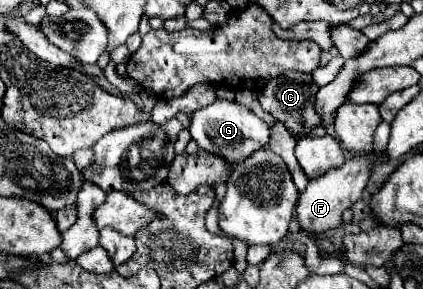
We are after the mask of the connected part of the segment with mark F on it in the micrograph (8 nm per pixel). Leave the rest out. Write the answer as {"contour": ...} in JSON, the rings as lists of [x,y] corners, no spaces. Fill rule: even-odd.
{"contour":[[[351,158],[343,166],[329,170],[317,180],[311,180],[309,186],[301,192],[295,210],[297,212],[295,220],[299,224],[299,230],[309,238],[315,238],[319,234],[339,228],[343,224],[343,212],[361,198],[361,192],[369,180],[369,172],[371,172],[371,162],[367,162],[365,158]]]}

